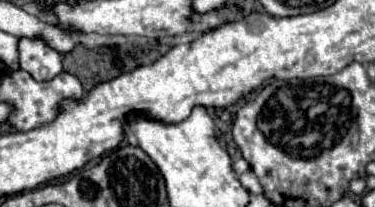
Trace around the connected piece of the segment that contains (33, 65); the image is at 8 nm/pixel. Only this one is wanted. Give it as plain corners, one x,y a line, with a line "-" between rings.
22,38
18,42
20,68
34,80
52,80
62,72
62,56
40,40

